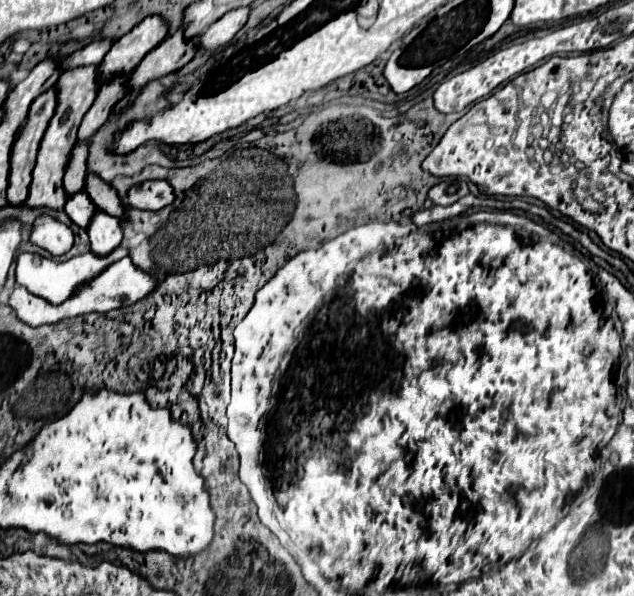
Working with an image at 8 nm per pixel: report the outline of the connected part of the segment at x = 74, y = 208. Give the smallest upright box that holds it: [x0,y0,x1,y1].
[64,192,96,228]

